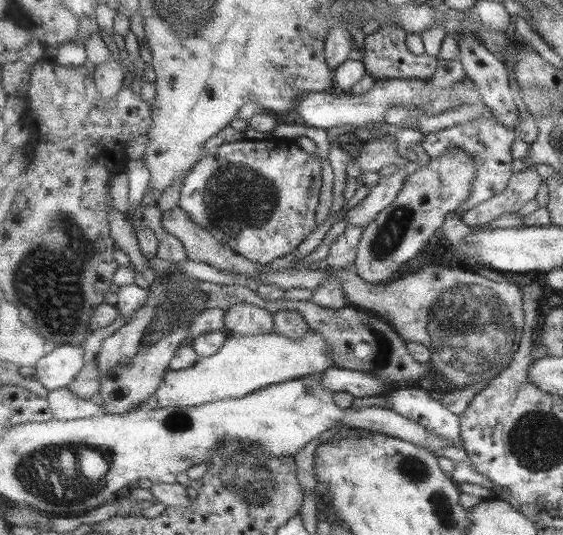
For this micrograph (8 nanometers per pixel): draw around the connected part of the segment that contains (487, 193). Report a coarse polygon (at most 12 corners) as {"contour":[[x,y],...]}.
{"contour":[[486,118],[425,135],[432,159],[462,147],[480,166],[461,215],[509,188],[519,132]]}

